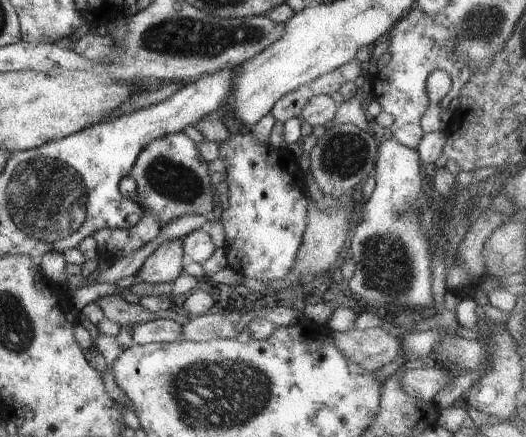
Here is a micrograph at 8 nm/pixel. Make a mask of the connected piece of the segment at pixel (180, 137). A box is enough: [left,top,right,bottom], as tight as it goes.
[129,133,215,225]

